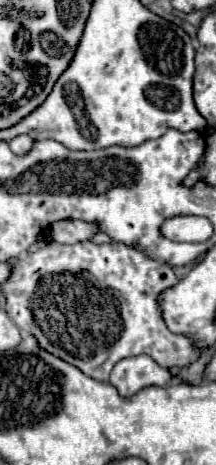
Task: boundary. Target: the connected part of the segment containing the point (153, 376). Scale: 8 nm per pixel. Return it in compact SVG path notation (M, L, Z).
M132 356L120 360L114 366L110 374L110 384L122 396L134 396L146 386L166 386L170 378L170 372L150 360L150 356Z

